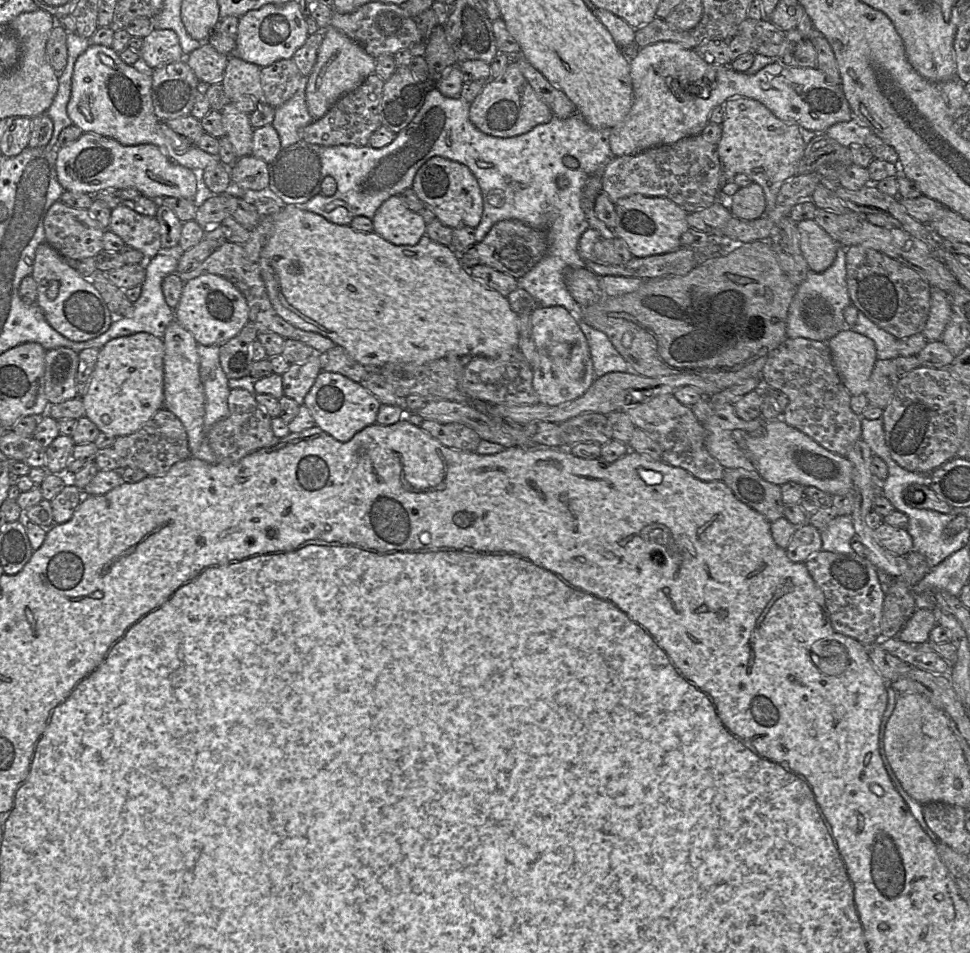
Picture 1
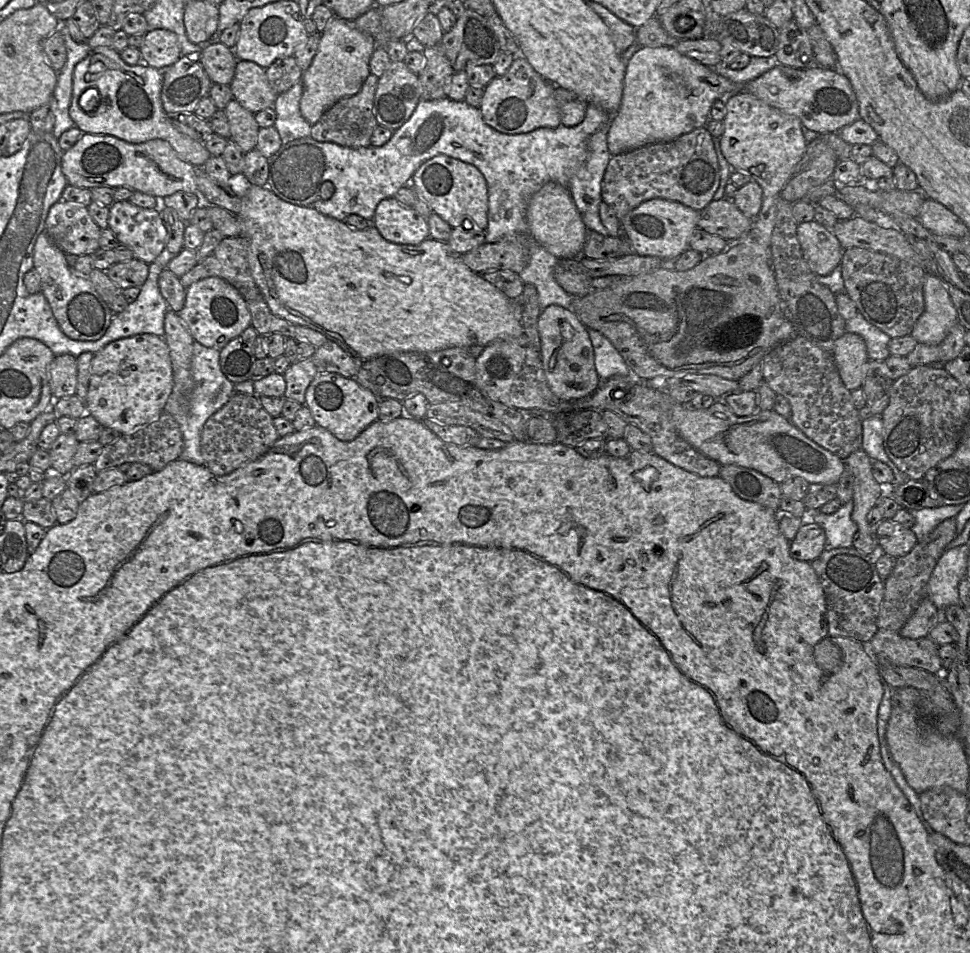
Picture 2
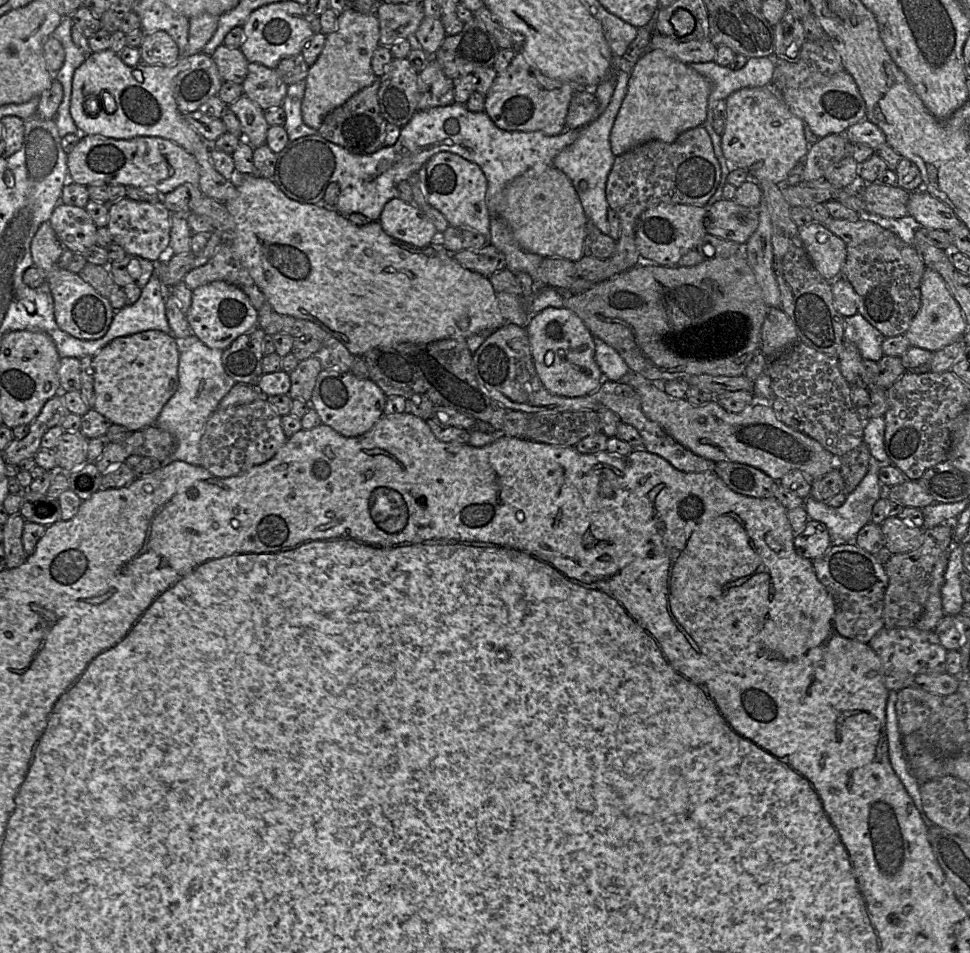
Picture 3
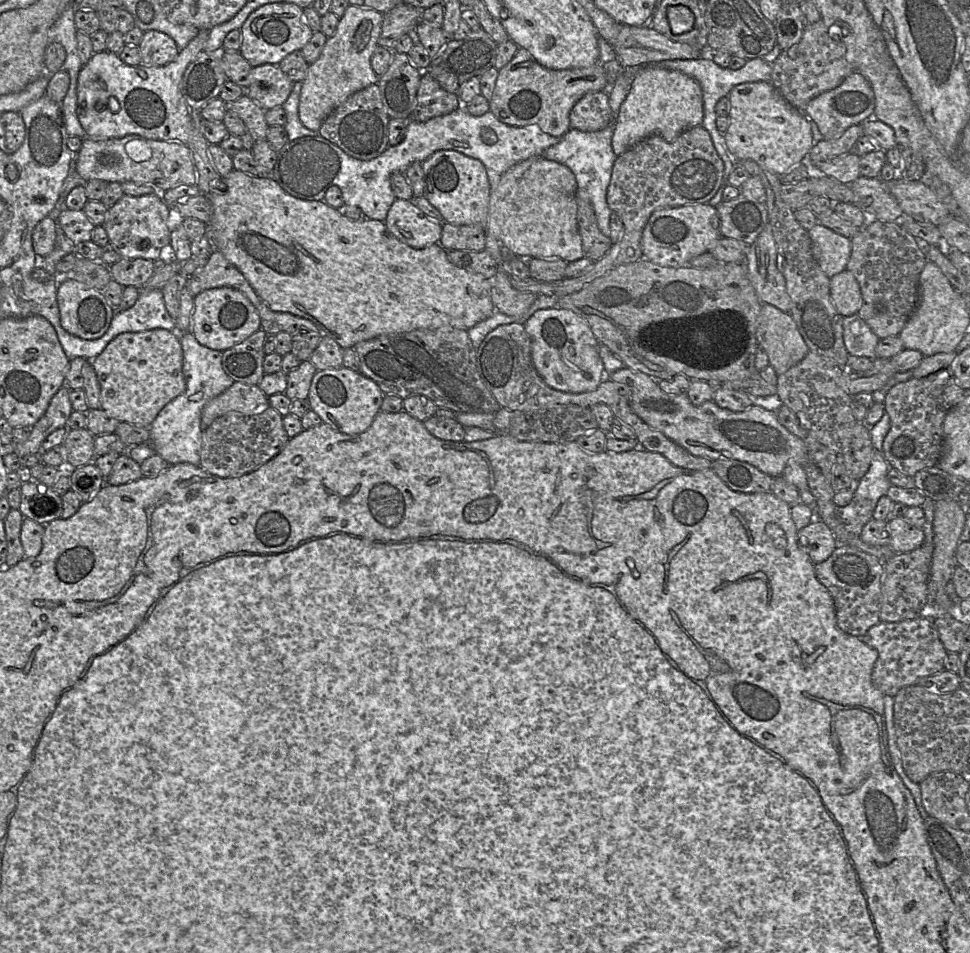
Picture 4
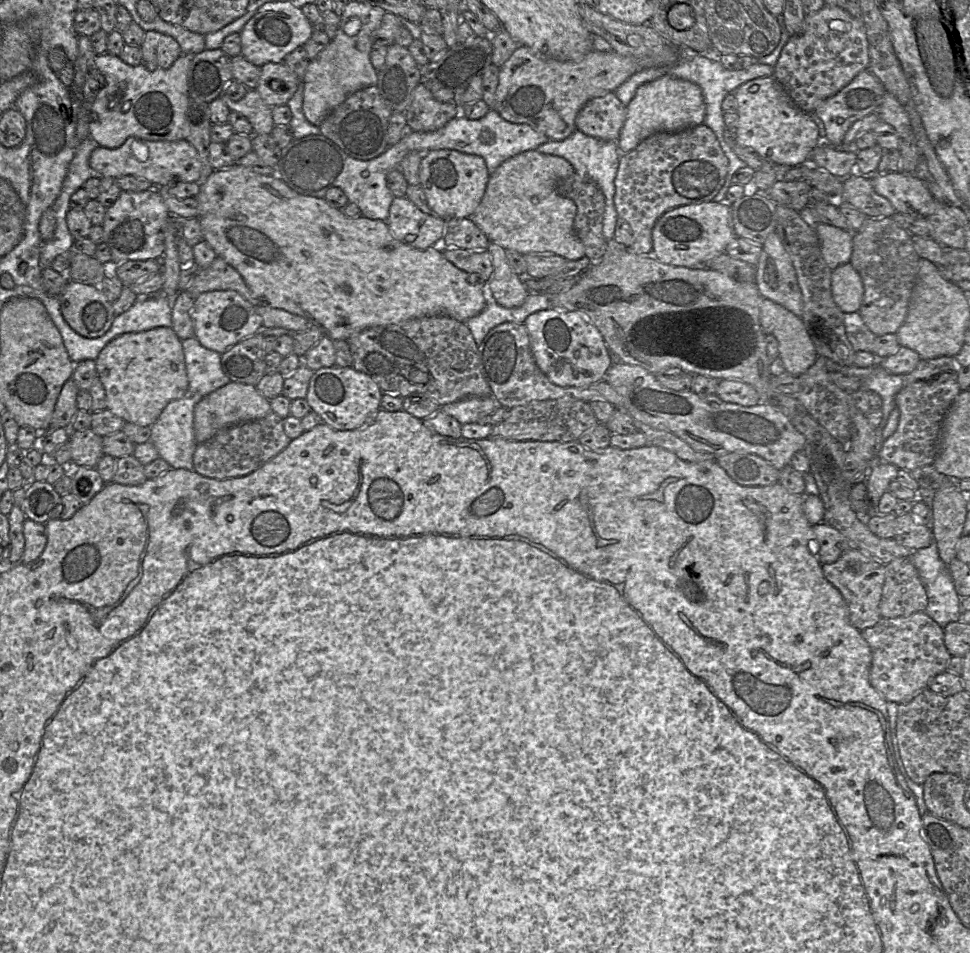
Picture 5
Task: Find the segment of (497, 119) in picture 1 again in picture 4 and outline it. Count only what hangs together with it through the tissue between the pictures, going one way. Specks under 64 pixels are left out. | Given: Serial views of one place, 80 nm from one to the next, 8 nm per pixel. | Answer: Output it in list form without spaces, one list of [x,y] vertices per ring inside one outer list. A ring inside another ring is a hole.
[[[519,47],[513,59],[499,70],[490,111],[507,125],[537,125],[543,132],[562,138],[571,129],[573,106],[588,93],[605,92],[607,85],[601,63],[585,68],[551,70],[541,66],[528,50]]]

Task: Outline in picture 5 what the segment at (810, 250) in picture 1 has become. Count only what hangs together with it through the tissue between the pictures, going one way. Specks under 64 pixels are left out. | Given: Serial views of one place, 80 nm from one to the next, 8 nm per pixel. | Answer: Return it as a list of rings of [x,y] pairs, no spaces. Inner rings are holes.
[[[820,224],[816,232],[820,240],[822,256],[831,270],[850,262],[854,237],[852,231]]]

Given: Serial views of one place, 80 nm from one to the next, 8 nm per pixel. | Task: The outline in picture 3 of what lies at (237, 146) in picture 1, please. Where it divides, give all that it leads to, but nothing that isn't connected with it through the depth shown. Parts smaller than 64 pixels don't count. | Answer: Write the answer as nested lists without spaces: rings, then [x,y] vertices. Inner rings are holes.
[[[245,95],[227,107],[237,116],[245,141],[254,149],[266,143],[270,125],[264,118],[265,110]]]

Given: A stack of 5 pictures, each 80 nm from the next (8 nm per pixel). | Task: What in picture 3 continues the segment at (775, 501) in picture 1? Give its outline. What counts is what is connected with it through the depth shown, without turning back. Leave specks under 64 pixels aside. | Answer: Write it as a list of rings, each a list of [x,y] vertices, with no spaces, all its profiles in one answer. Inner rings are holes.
[[[717,462],[714,472],[734,492],[754,497],[775,497],[777,483],[763,471],[753,466],[737,462]]]

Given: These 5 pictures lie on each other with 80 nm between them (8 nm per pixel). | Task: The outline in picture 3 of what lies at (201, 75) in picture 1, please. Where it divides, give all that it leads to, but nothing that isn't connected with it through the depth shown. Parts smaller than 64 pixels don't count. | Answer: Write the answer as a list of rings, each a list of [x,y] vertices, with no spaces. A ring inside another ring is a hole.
[[[222,44],[215,50],[212,59],[223,81],[242,85],[249,62],[239,48],[229,48]]]

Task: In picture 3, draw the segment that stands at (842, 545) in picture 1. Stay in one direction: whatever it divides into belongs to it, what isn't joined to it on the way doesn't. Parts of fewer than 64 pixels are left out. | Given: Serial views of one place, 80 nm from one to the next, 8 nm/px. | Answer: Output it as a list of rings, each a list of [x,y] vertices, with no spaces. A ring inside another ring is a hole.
[[[871,456],[867,474],[858,486],[847,495],[845,502],[839,507],[830,507],[825,502],[819,502],[810,496],[803,499],[808,518],[826,525],[832,544],[853,542],[859,530],[870,522],[873,506],[883,497],[885,491],[879,480],[879,470],[882,467],[884,467],[882,466],[882,462]]]

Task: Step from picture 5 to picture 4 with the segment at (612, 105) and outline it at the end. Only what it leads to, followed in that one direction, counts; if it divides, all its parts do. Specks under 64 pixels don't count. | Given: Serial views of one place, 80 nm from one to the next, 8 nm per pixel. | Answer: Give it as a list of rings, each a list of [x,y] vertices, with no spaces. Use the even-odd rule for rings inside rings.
[[[592,92],[583,96],[570,112],[570,127],[584,132],[595,132],[613,122],[609,94]]]

